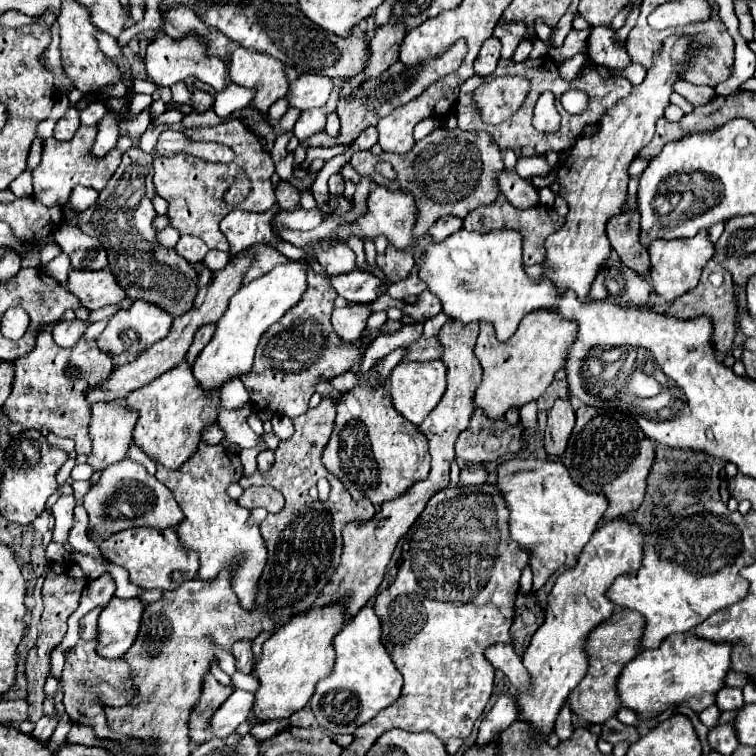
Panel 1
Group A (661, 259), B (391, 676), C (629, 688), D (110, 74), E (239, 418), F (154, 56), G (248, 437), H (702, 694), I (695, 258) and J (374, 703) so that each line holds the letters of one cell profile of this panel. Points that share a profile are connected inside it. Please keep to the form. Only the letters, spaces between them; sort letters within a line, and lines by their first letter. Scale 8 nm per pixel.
A I
B J
C H
D
E G
F

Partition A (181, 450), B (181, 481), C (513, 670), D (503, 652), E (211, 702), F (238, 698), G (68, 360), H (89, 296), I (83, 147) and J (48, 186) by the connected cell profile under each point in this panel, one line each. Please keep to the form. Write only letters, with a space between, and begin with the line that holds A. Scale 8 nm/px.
A
B
C D
E
F
G
H
I J

